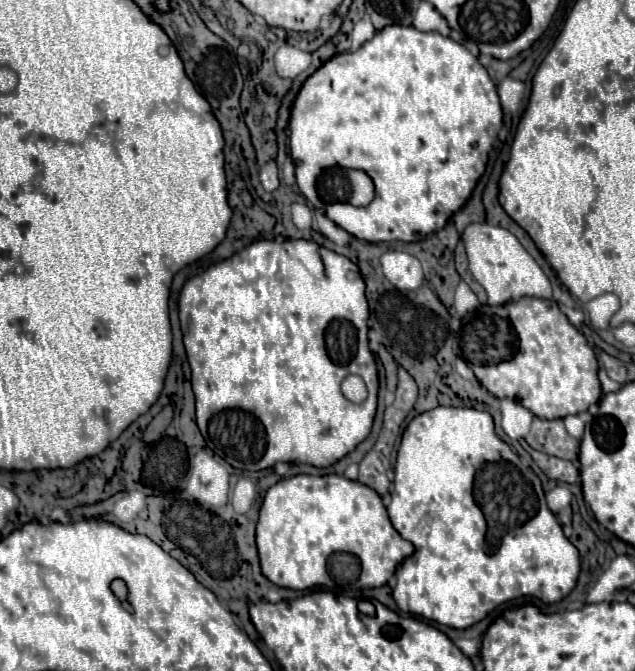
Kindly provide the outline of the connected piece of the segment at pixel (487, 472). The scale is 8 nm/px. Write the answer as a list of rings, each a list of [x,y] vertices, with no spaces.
[[[438,406],[434,410],[428,410],[424,414],[418,414],[410,420],[410,424],[406,426],[404,434],[402,434],[402,442],[398,448],[398,458],[396,458],[396,466],[394,466],[394,488],[392,488],[392,502],[388,506],[388,514],[392,518],[394,528],[398,530],[398,534],[406,540],[410,540],[414,544],[414,554],[410,558],[406,558],[398,570],[396,570],[396,588],[394,588],[394,600],[398,604],[398,608],[404,614],[412,614],[412,616],[422,616],[426,620],[450,626],[450,628],[470,628],[476,622],[484,620],[492,610],[496,610],[498,606],[514,600],[514,598],[538,598],[544,604],[556,604],[562,598],[566,598],[572,588],[576,586],[578,574],[580,574],[580,554],[576,550],[576,546],[564,536],[560,522],[556,520],[556,516],[550,512],[550,508],[546,506],[544,500],[544,492],[540,486],[538,476],[526,468],[518,454],[510,448],[510,444],[506,444],[494,430],[494,420],[490,416],[490,412],[486,410],[474,410],[474,408],[456,408],[456,406]]]

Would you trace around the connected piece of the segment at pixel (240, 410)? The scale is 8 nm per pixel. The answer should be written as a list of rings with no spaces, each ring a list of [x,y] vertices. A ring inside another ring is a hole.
[[[258,240],[232,258],[210,266],[206,272],[190,278],[182,290],[178,300],[178,312],[180,312],[180,324],[184,332],[184,346],[188,354],[188,364],[192,368],[192,390],[196,396],[196,422],[198,428],[208,444],[208,448],[224,458],[228,464],[232,464],[238,470],[266,470],[274,466],[276,462],[306,462],[318,468],[326,468],[342,460],[348,452],[352,452],[372,430],[374,416],[376,416],[376,400],[378,400],[378,368],[374,354],[368,348],[368,302],[364,296],[364,278],[360,274],[358,264],[354,264],[350,258],[340,256],[332,250],[318,246],[310,240]],[[358,374],[366,386],[368,386],[368,398],[362,404],[354,404],[344,398],[340,384],[346,376]]]

